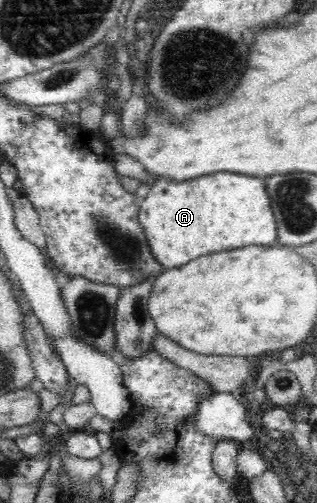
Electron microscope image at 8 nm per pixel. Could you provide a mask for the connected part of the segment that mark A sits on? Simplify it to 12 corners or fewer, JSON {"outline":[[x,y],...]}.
{"outline":[[156,179],[137,204],[169,270],[278,245],[263,181]]}

